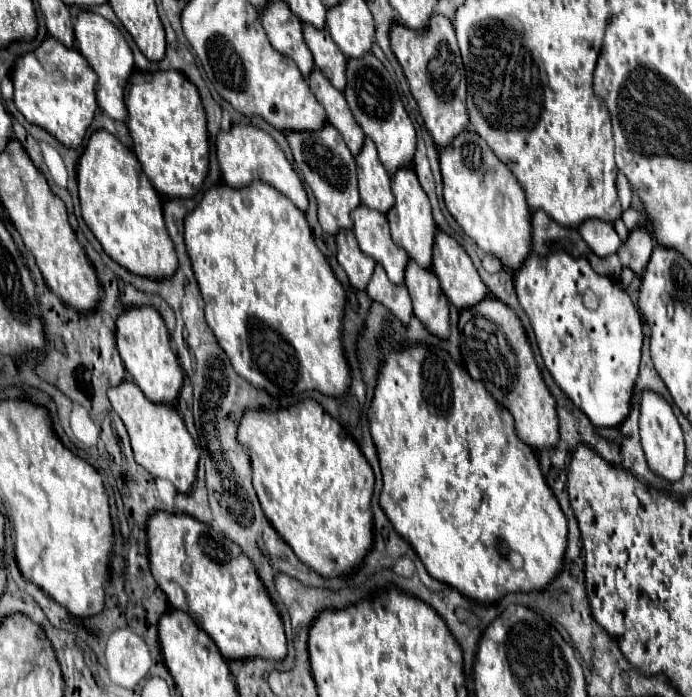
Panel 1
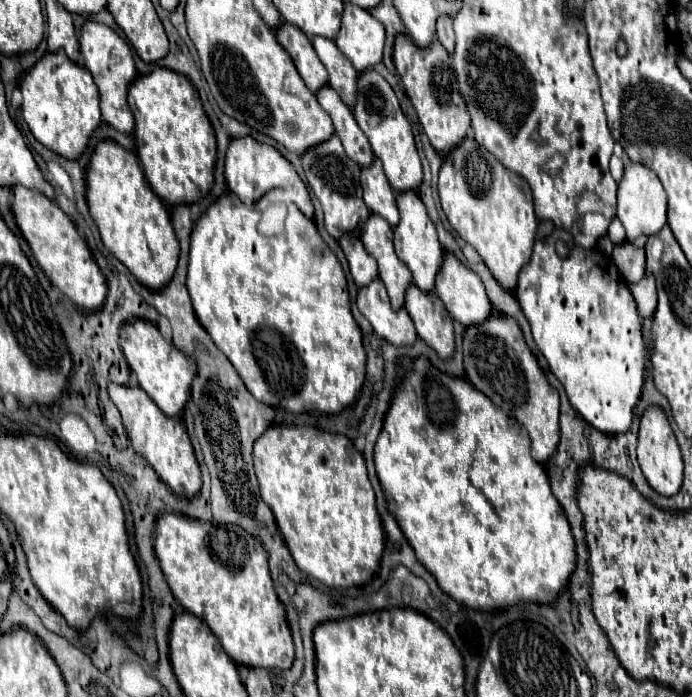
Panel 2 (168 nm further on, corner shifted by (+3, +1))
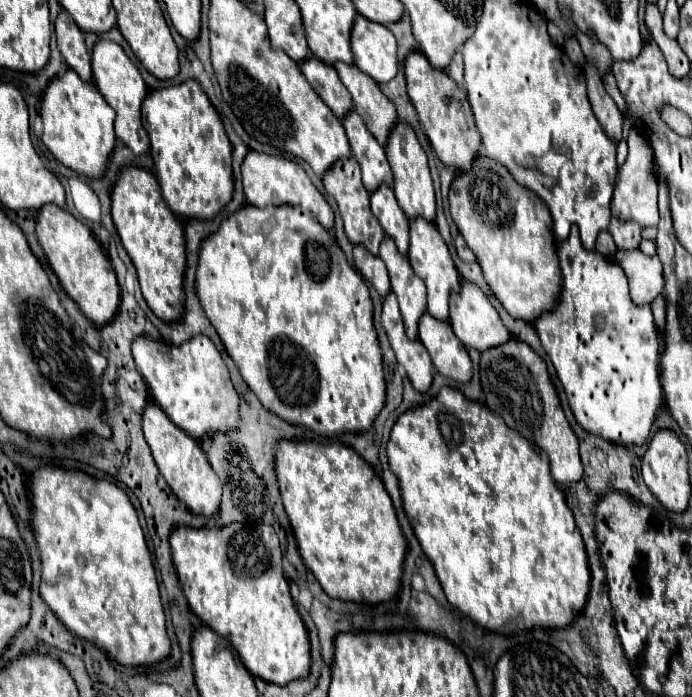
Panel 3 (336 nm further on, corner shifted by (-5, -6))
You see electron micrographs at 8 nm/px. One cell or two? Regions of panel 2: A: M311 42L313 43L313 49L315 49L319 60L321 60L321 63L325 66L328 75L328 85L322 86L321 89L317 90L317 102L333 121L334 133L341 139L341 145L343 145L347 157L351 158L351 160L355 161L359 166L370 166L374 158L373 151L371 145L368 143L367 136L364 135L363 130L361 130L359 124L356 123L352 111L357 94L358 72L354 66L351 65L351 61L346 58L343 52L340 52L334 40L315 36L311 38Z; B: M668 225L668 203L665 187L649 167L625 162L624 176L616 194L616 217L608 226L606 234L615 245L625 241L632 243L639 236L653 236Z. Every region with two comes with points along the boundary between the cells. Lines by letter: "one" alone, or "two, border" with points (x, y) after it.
A: two, border (327, 85), (339, 97), (351, 109)
B: two, border (616, 216), (623, 226), (627, 240)

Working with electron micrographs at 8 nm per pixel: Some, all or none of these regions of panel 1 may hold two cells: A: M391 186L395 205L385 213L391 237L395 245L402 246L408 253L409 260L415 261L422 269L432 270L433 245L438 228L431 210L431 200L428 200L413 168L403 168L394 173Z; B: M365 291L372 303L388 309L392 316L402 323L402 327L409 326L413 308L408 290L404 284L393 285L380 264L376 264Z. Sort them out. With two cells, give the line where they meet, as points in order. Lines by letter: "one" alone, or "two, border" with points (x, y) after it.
A: one
B: one

